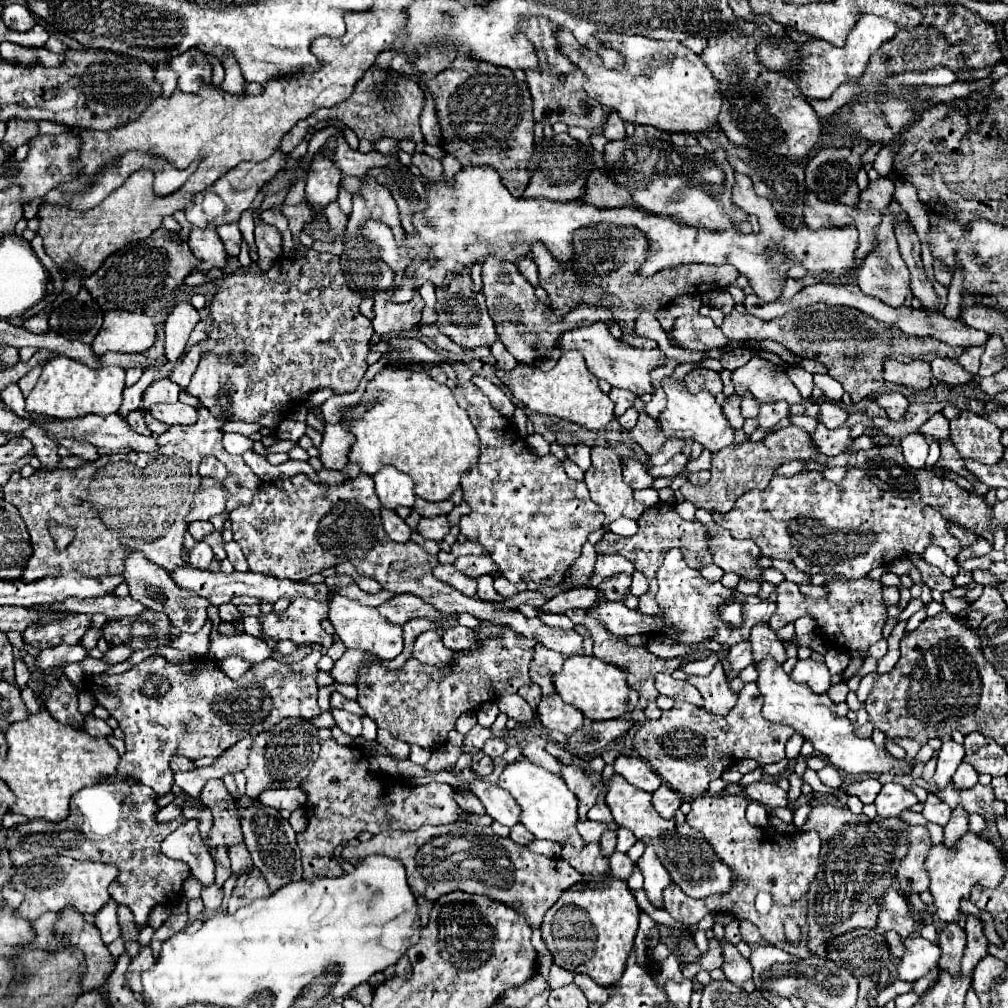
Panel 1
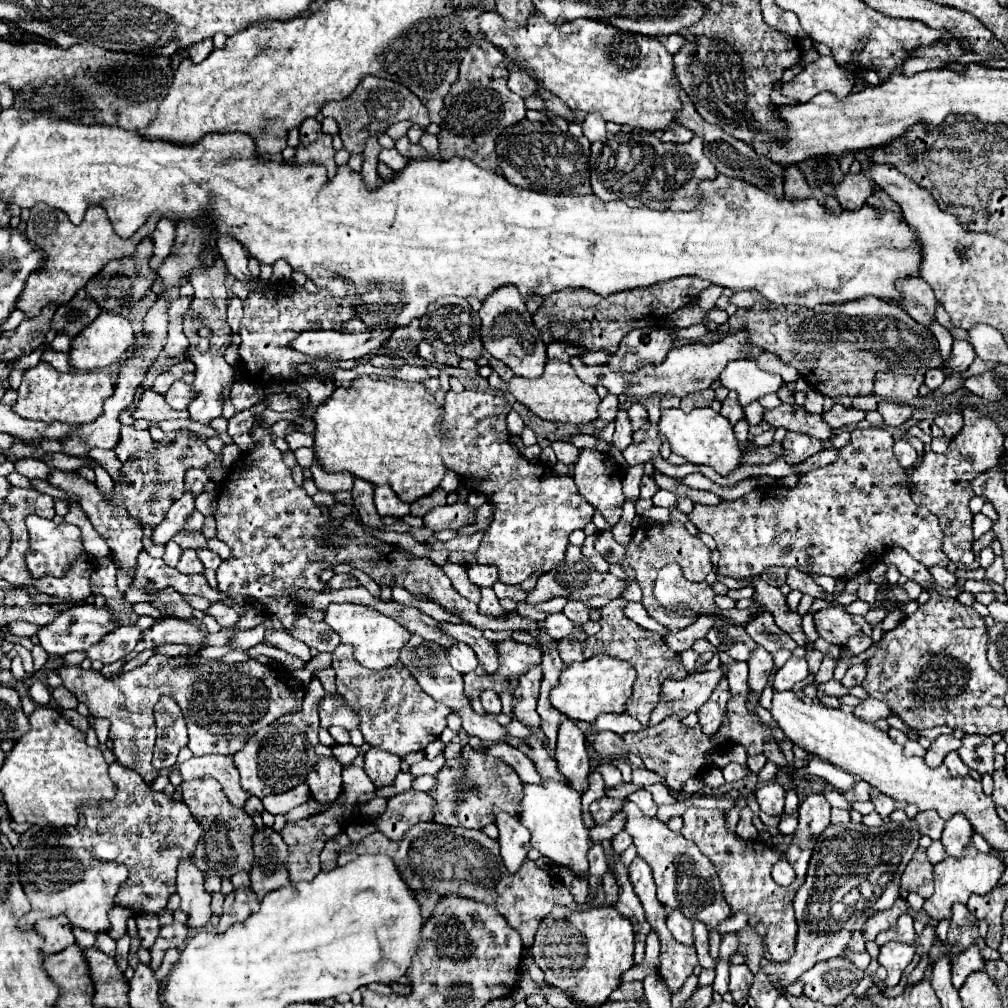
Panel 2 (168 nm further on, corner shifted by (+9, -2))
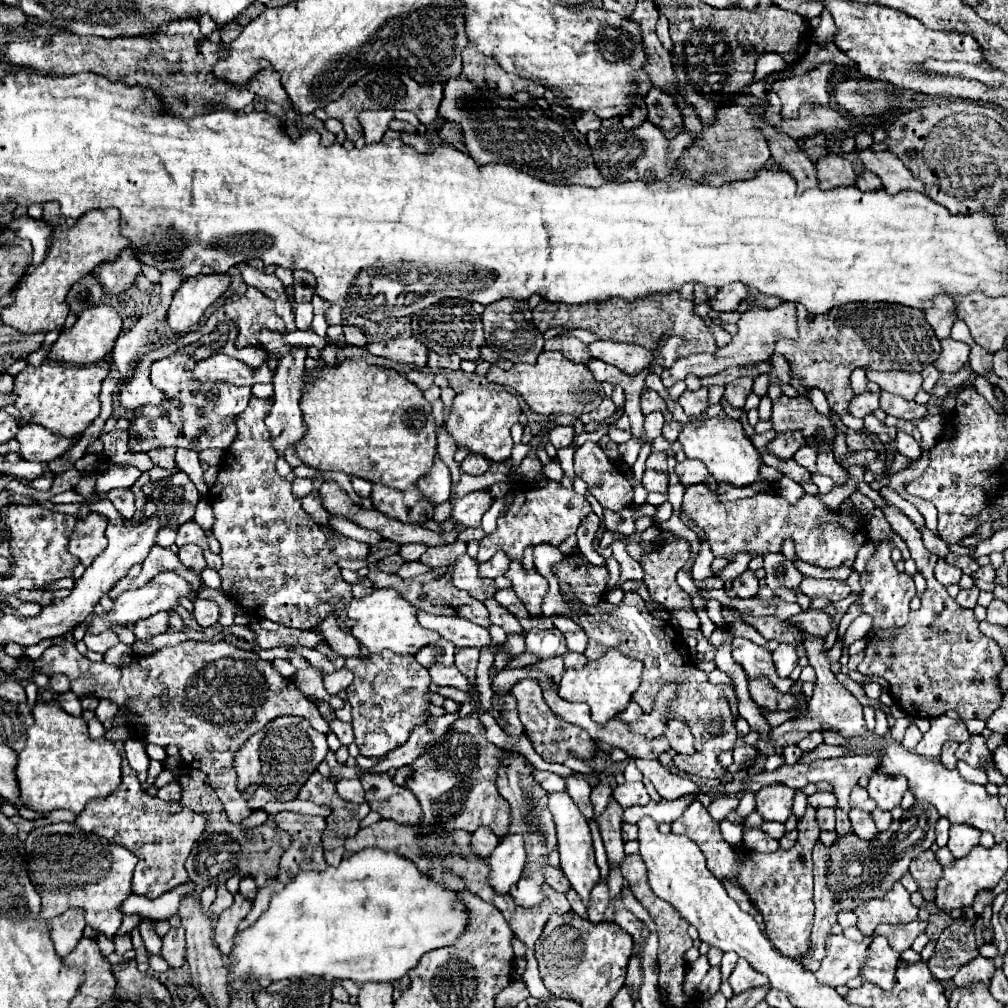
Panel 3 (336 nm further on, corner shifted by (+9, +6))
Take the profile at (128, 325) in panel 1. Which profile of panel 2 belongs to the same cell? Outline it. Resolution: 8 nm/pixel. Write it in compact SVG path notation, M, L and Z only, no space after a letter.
M100 312L100 316L86 328L86 332L76 336L76 340L72 340L70 364L78 370L100 370L104 366L120 362L124 352L128 352L130 346L134 344L134 340L136 340L136 336L134 336L130 320L126 320L118 314Z

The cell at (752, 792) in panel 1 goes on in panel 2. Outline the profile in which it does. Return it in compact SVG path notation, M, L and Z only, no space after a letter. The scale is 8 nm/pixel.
M776 782L764 784L760 790L756 790L756 800L762 806L762 812L766 812L768 816L782 814L782 810L784 810L784 786L780 786Z

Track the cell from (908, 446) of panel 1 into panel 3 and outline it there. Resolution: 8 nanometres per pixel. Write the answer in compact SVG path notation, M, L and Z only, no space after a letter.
M898 430L898 436L896 436L896 440L894 440L894 446L896 446L896 450L898 450L900 454L908 456L910 460L918 460L920 454L922 454L918 442L916 442L910 434L906 434L904 430Z

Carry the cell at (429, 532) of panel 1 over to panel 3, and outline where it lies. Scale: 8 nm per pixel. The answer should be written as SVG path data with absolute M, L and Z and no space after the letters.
M478 490L478 492L470 492L464 498L452 498L452 518L458 524L464 526L480 526L480 520L484 516L484 512L492 506L494 498L490 496L488 490Z

